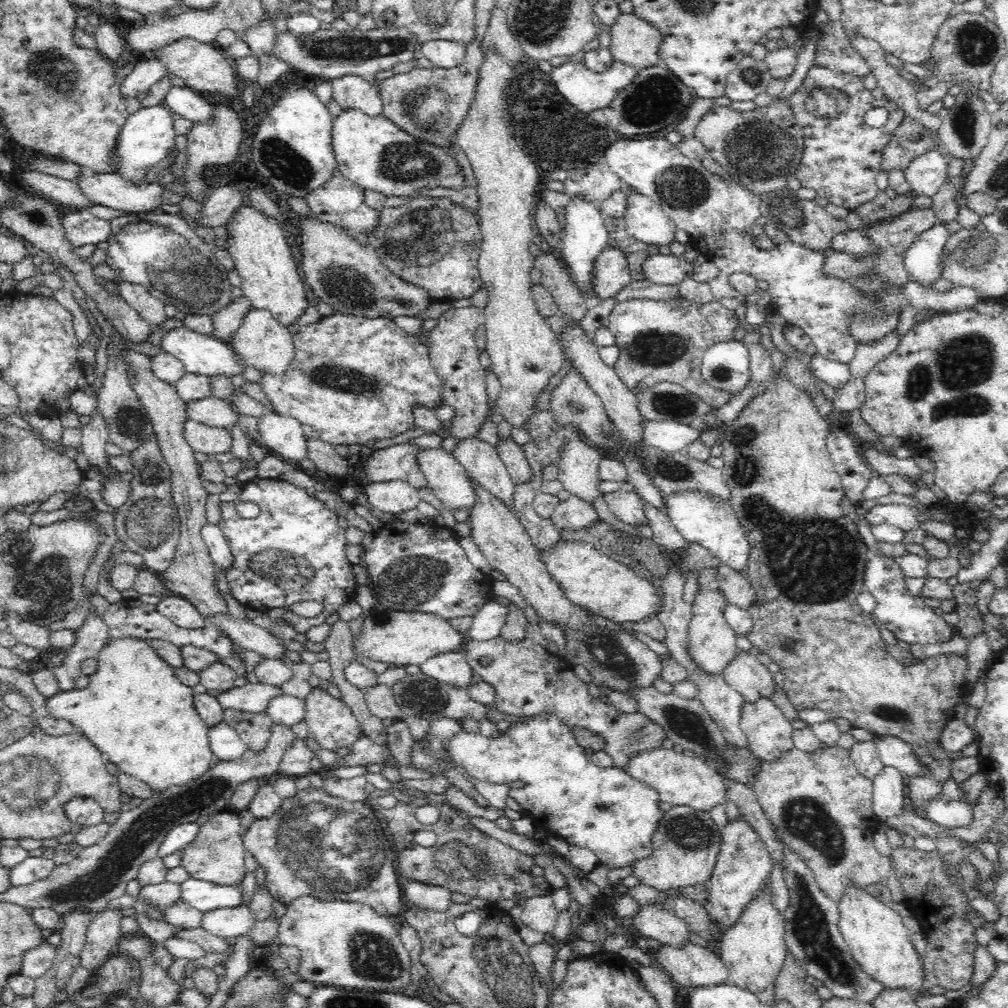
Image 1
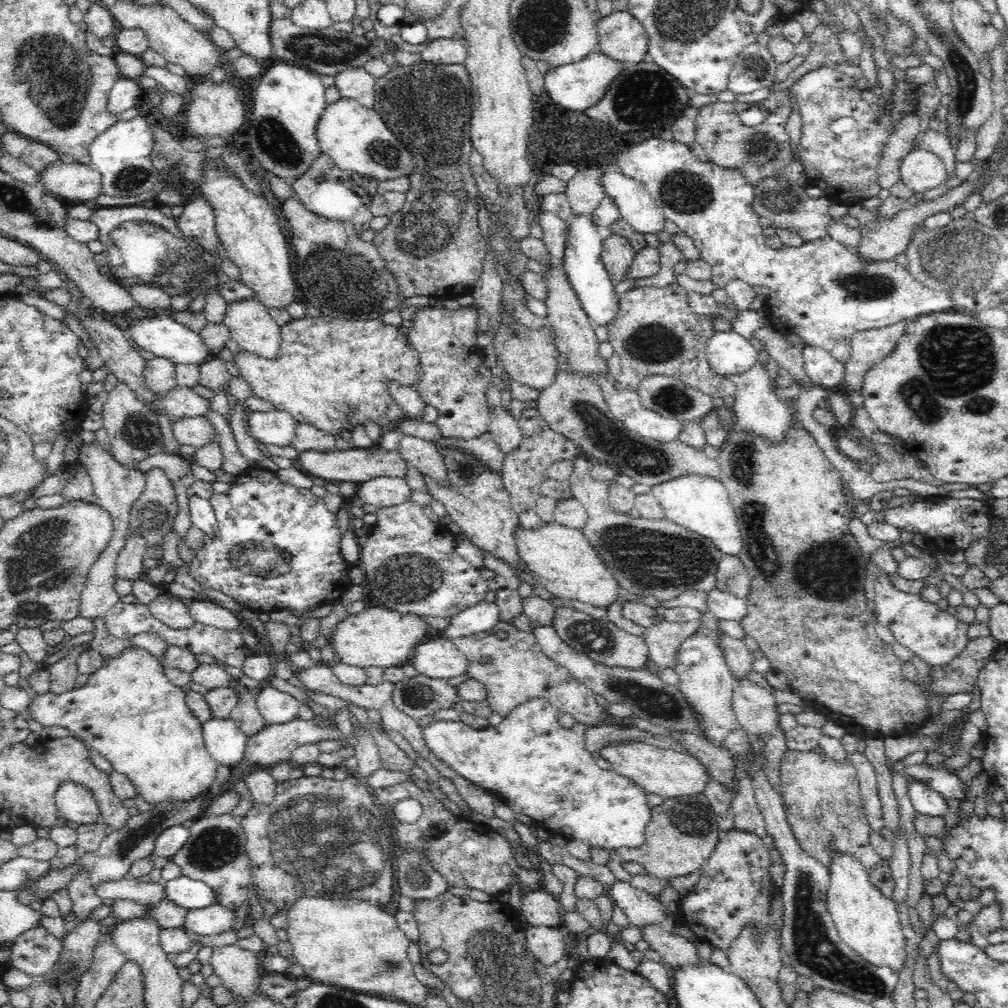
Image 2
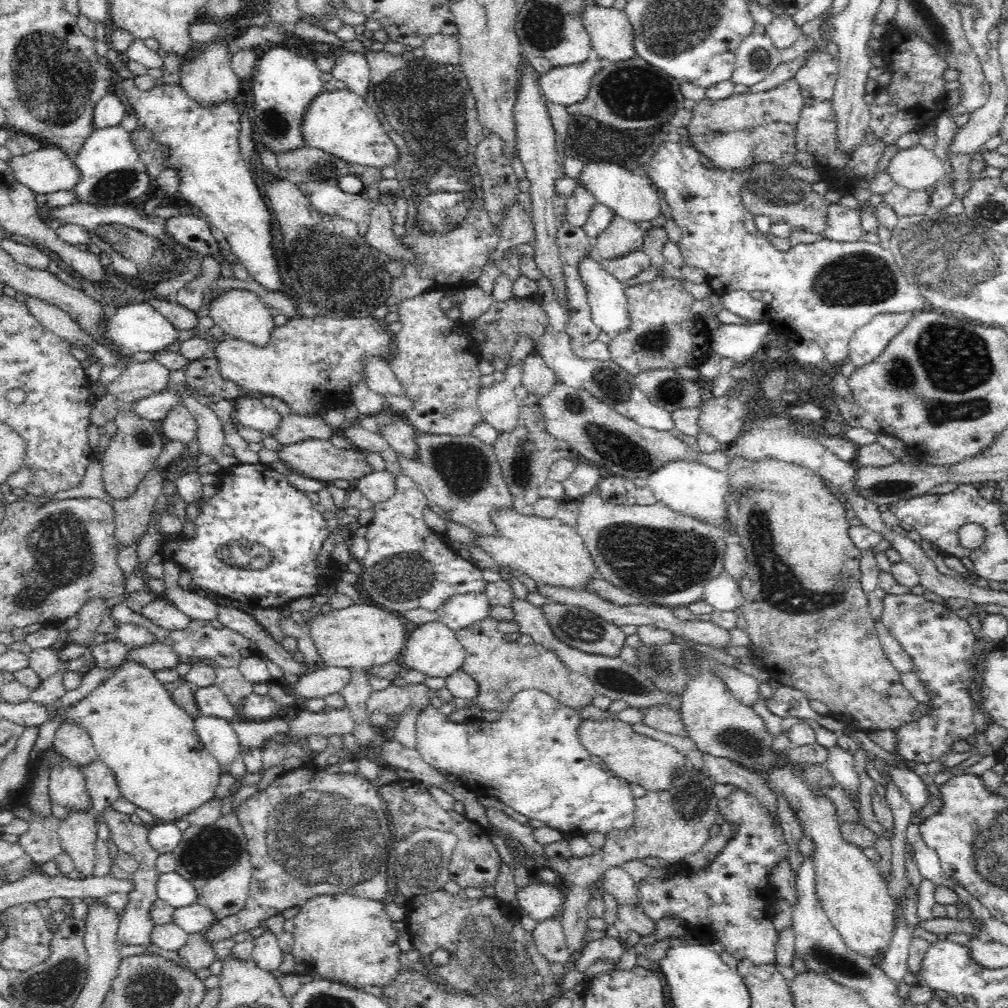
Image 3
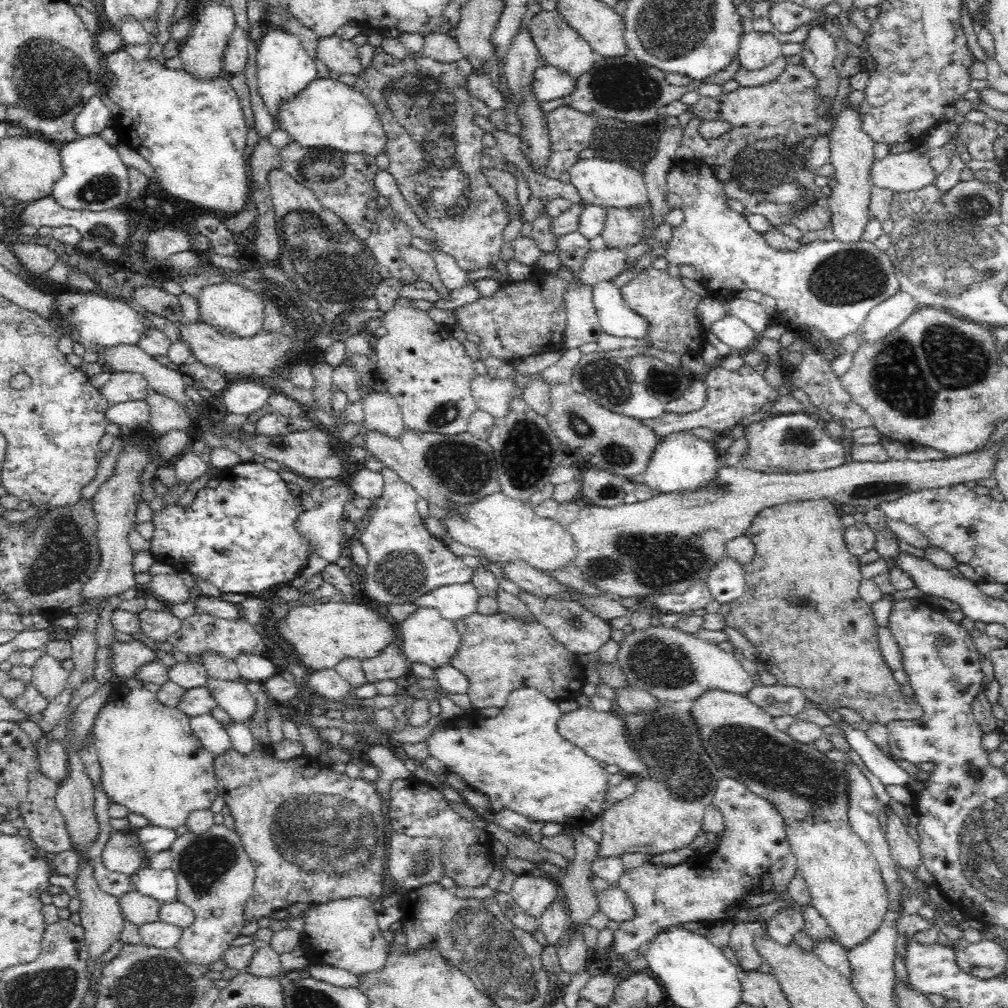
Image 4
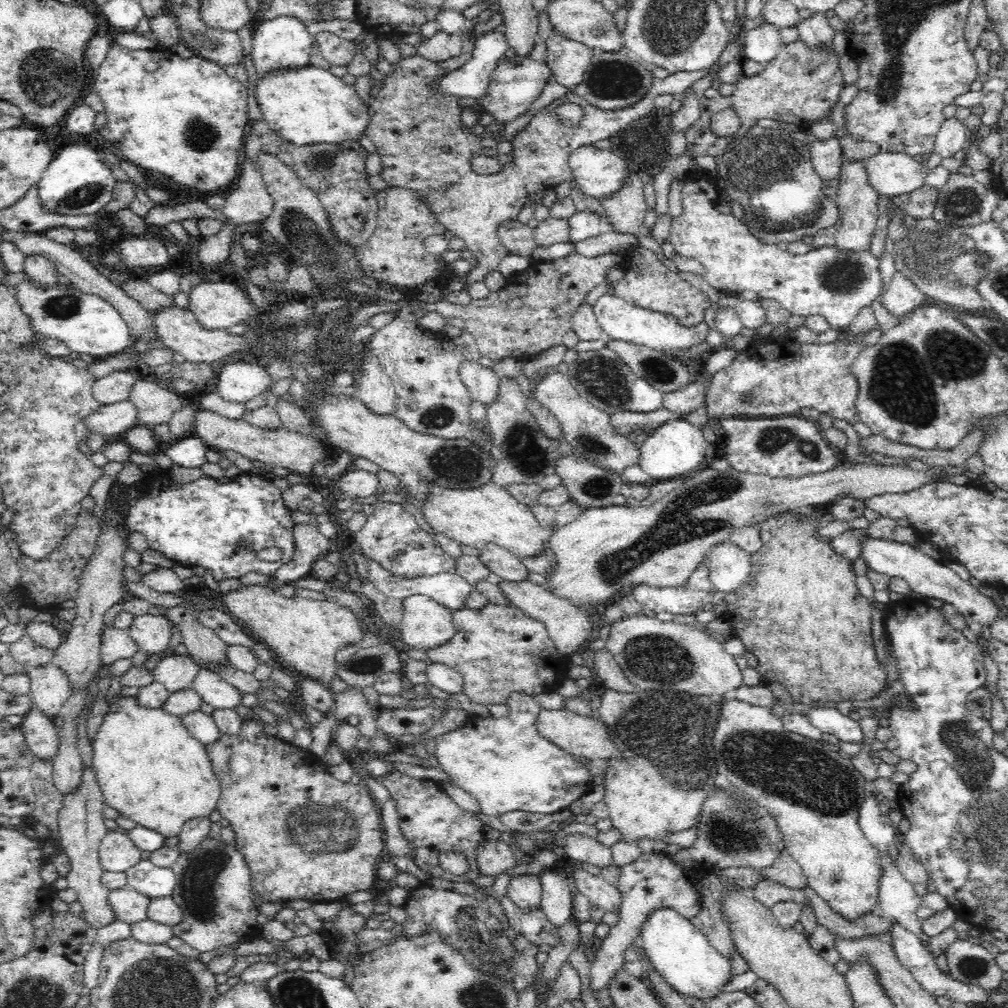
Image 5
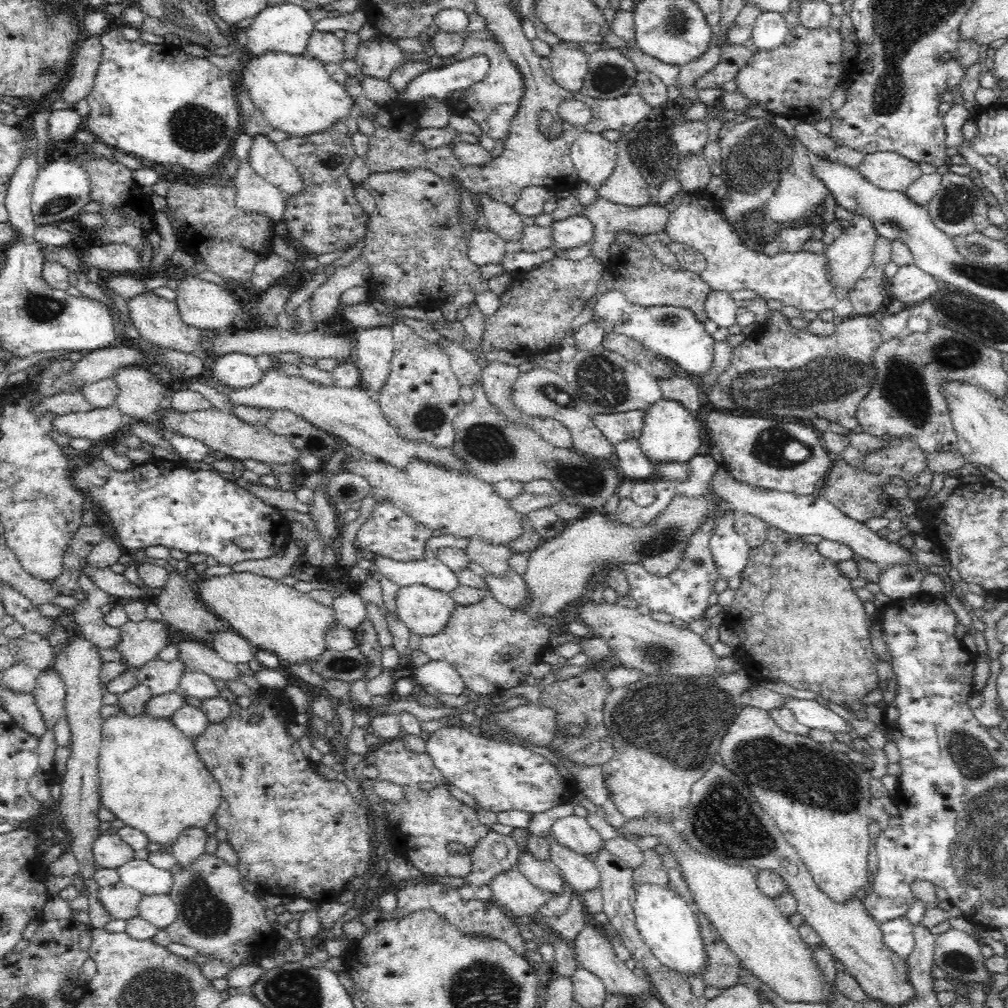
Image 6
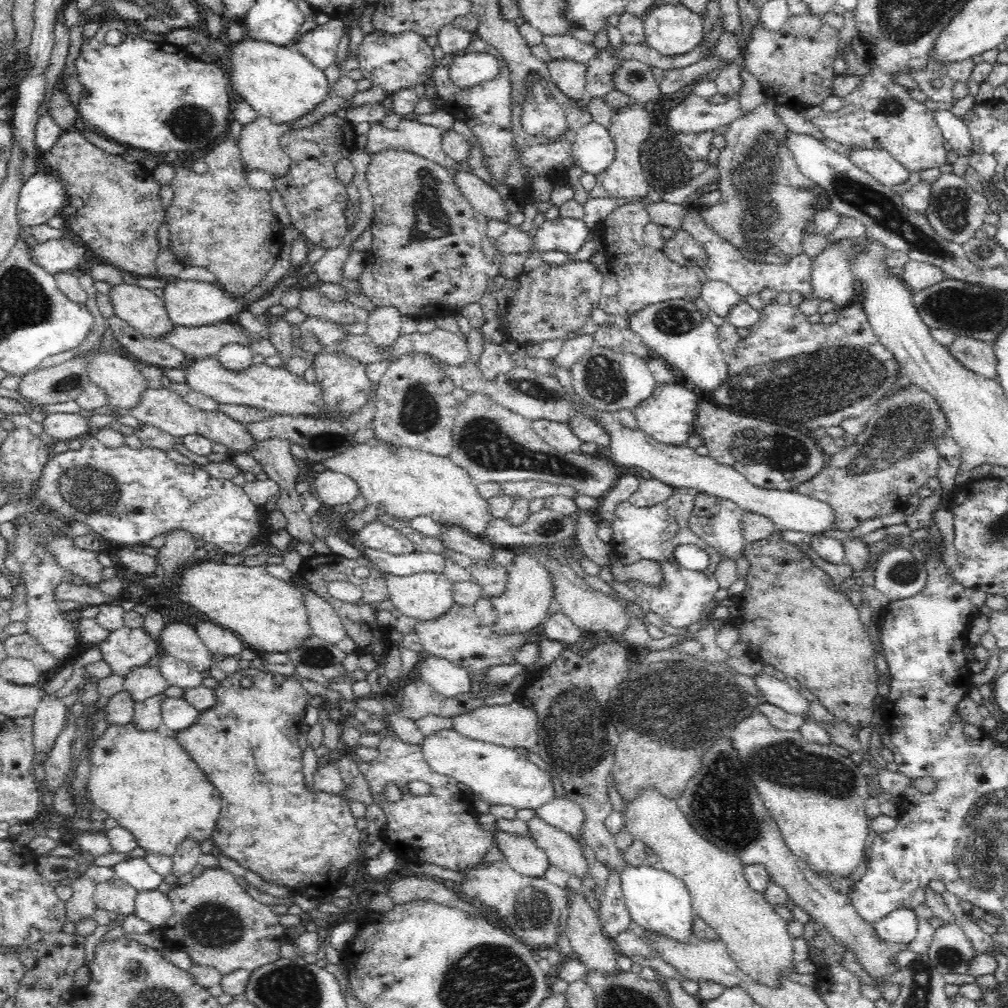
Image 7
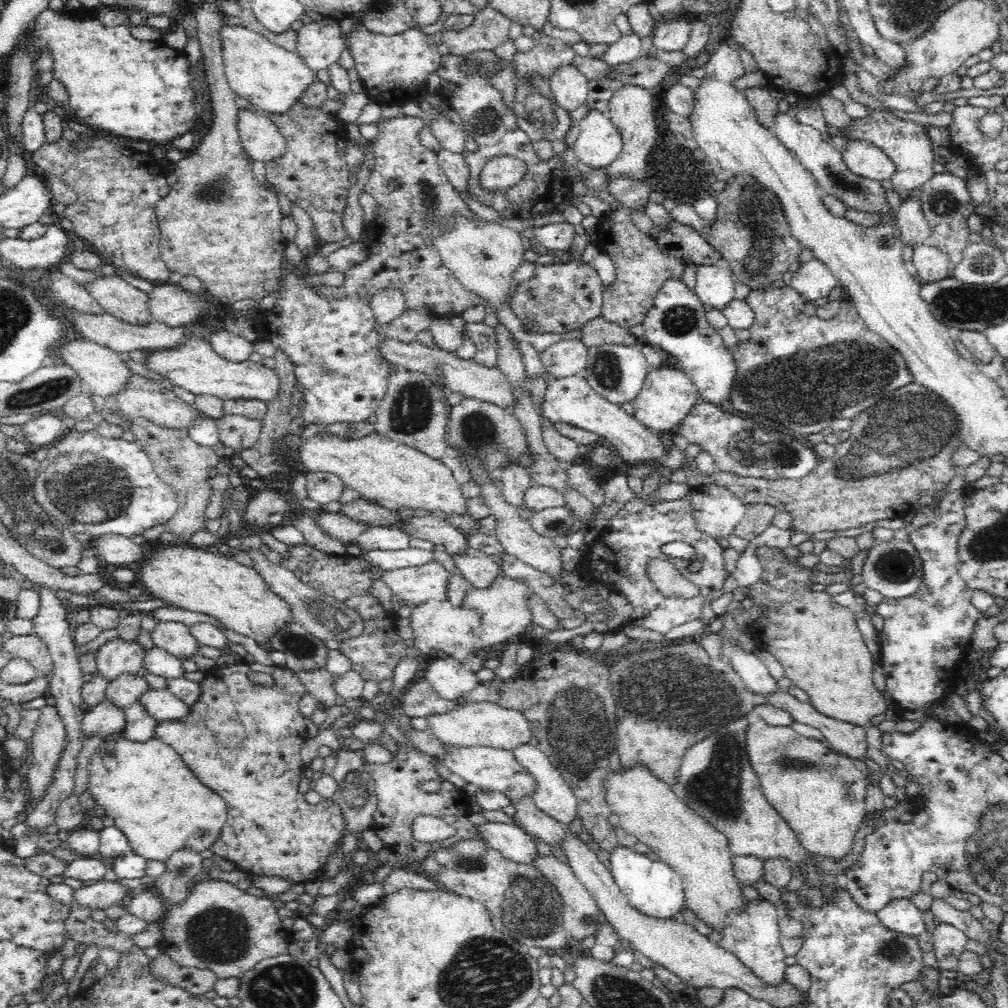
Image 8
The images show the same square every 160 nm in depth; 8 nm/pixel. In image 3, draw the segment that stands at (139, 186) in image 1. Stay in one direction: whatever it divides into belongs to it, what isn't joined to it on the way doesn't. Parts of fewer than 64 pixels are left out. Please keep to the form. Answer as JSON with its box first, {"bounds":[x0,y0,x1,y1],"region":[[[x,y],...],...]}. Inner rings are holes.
{"bounds":[8,148,81,195],"region":[[[40,148],[26,156],[12,156],[8,167],[14,179],[34,195],[70,191],[81,180],[74,160],[58,148]]]}

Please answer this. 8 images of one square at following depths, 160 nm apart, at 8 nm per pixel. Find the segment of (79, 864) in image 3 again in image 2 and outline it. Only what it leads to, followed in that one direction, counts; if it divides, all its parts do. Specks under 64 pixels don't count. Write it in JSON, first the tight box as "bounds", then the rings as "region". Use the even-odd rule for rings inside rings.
{"bounds":[67,871,103,922],"region":[[[76,871],[73,874],[72,880],[67,886],[67,891],[70,896],[70,899],[73,903],[73,908],[70,914],[74,915],[76,922],[86,921],[86,918],[90,916],[90,913],[95,911],[98,907],[103,904],[103,900],[96,896],[96,891],[92,886],[90,886],[90,877],[88,877],[88,871]]]}

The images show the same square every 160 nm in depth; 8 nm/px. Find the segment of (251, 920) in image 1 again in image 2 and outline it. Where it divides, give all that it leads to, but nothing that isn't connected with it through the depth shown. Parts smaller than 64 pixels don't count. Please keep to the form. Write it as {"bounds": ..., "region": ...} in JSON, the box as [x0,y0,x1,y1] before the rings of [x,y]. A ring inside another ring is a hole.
{"bounds":[182,904,236,936],"region":[[[212,904],[207,908],[188,911],[182,927],[202,936],[228,932],[228,930],[233,930],[235,913],[236,911]]]}

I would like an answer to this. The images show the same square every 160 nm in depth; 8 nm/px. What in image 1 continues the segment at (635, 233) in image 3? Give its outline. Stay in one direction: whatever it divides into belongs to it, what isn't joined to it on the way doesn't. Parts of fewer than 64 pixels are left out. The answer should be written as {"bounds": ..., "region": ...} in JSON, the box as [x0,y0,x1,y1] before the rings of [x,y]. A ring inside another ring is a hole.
{"bounds":[593,248,632,300],"region":[[[605,248],[595,257],[593,268],[594,288],[602,300],[618,295],[632,281],[626,255],[618,248]]]}

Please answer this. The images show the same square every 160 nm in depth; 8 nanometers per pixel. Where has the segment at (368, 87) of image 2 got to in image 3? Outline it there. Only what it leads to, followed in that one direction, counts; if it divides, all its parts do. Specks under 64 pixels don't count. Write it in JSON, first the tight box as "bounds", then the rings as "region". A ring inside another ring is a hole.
{"bounds":[331,51,370,97],"region":[[[353,51],[340,54],[331,73],[338,80],[346,82],[348,90],[363,97],[370,84],[370,67],[365,55]]]}

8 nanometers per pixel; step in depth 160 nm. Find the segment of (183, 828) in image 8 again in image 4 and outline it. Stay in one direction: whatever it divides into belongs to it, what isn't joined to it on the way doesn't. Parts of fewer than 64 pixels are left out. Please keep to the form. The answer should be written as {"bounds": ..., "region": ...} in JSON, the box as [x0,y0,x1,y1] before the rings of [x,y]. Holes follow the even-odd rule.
{"bounds":[92,678,219,829],"region":[[[136,678],[114,685],[109,700],[96,714],[92,728],[102,767],[101,788],[110,802],[122,804],[129,812],[146,816],[151,825],[170,829],[184,825],[191,812],[210,809],[219,795],[214,756],[208,749],[202,748],[200,740],[192,732],[190,719],[178,708],[160,703],[156,694],[146,690],[144,683],[136,681]]]}

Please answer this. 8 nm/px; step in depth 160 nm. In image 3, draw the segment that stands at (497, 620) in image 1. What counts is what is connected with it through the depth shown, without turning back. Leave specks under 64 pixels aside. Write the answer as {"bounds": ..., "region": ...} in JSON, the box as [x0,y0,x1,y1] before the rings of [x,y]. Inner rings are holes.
{"bounds":[437,592,490,632],"region":[[[483,592],[456,595],[442,607],[437,608],[440,621],[453,632],[458,632],[490,616],[490,603]]]}

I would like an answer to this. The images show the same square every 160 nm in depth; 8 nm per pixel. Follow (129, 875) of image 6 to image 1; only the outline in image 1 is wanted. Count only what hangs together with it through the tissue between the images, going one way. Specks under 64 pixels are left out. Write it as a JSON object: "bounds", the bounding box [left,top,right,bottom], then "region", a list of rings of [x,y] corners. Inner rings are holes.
{"bounds":[179,877,243,913],"region":[[[192,877],[179,885],[182,901],[202,913],[224,908],[237,908],[243,904],[241,886],[214,884]]]}

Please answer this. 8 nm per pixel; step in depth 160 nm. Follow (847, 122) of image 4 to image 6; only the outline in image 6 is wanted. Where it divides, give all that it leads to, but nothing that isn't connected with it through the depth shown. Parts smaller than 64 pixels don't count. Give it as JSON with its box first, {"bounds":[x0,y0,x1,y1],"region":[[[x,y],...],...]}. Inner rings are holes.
{"bounds":[825,216,879,291],"region":[[[855,216],[851,228],[825,247],[830,283],[852,291],[873,259],[879,234],[872,219]]]}

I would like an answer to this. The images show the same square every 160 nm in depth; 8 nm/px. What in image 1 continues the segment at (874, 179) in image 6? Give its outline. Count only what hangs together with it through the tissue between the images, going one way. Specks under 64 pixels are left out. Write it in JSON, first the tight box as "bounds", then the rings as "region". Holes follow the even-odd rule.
{"bounds":[905,150,948,198],"region":[[[930,150],[910,162],[905,169],[905,178],[917,195],[933,198],[948,178],[947,166],[942,153]]]}

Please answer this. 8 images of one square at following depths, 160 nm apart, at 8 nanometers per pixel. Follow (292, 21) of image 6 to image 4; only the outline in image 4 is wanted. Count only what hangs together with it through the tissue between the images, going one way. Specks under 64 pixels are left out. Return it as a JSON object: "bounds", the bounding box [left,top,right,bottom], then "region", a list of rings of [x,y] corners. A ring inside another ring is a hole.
{"bounds":[257,27,318,128],"region":[[[284,27],[270,28],[257,42],[257,86],[277,128],[280,104],[306,90],[318,76],[318,71],[314,59],[306,52],[300,39]]]}

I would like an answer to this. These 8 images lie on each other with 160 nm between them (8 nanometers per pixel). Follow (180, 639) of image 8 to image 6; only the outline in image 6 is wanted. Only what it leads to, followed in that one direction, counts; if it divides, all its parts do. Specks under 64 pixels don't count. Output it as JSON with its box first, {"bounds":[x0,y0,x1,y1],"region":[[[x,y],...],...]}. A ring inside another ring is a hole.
{"bounds":[179,640,240,681],"region":[[[194,640],[181,642],[179,658],[189,670],[223,681],[240,680],[236,664],[223,660],[213,649]]]}

